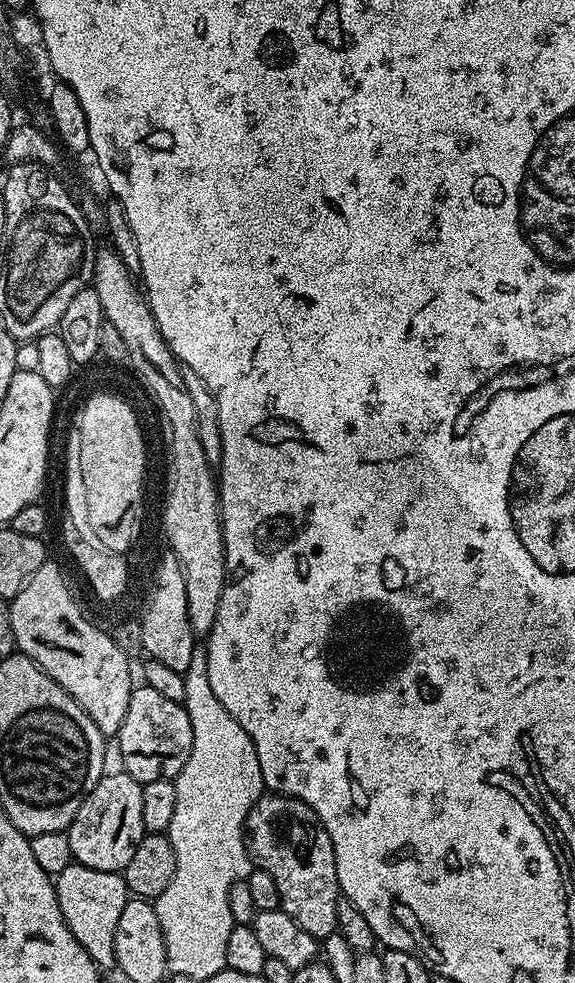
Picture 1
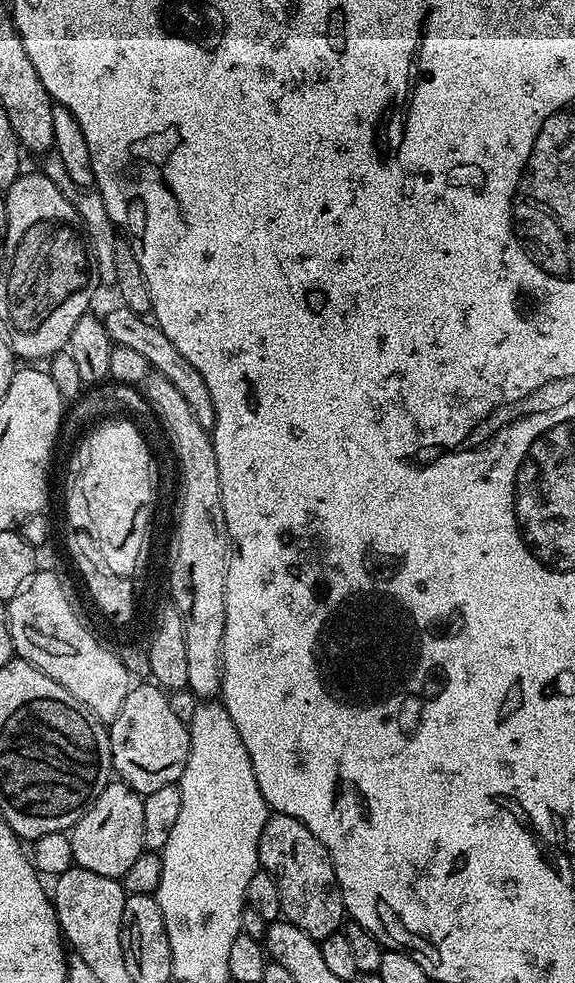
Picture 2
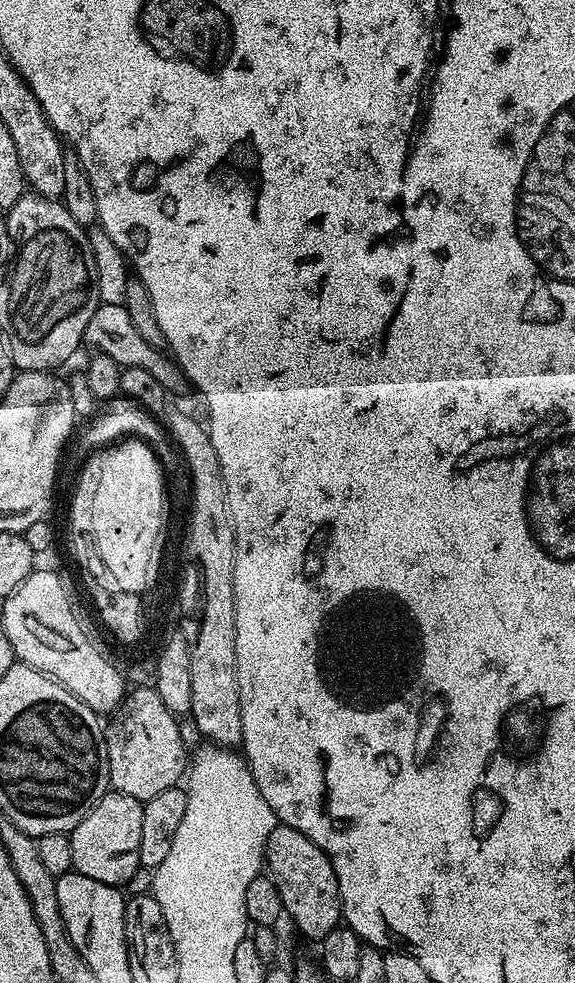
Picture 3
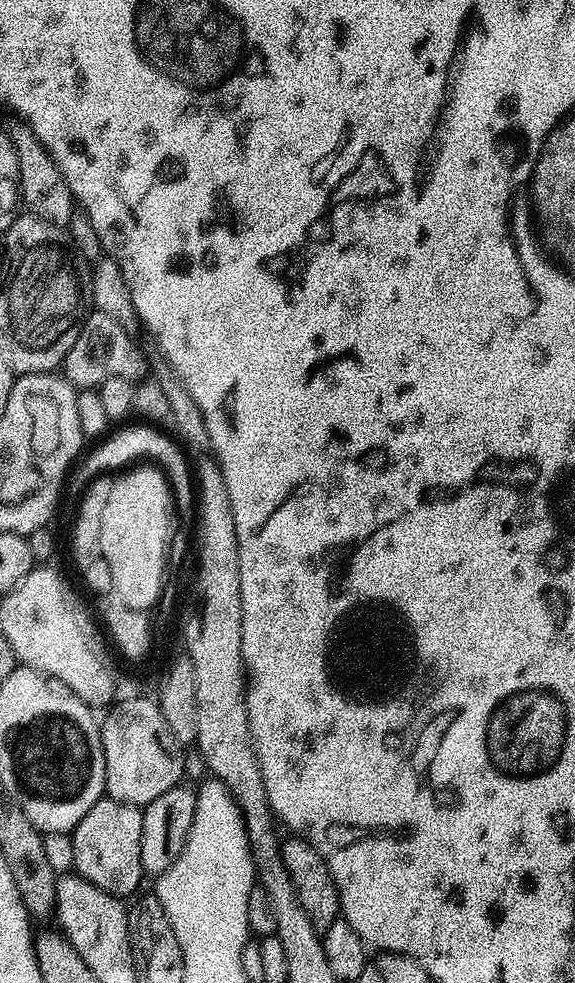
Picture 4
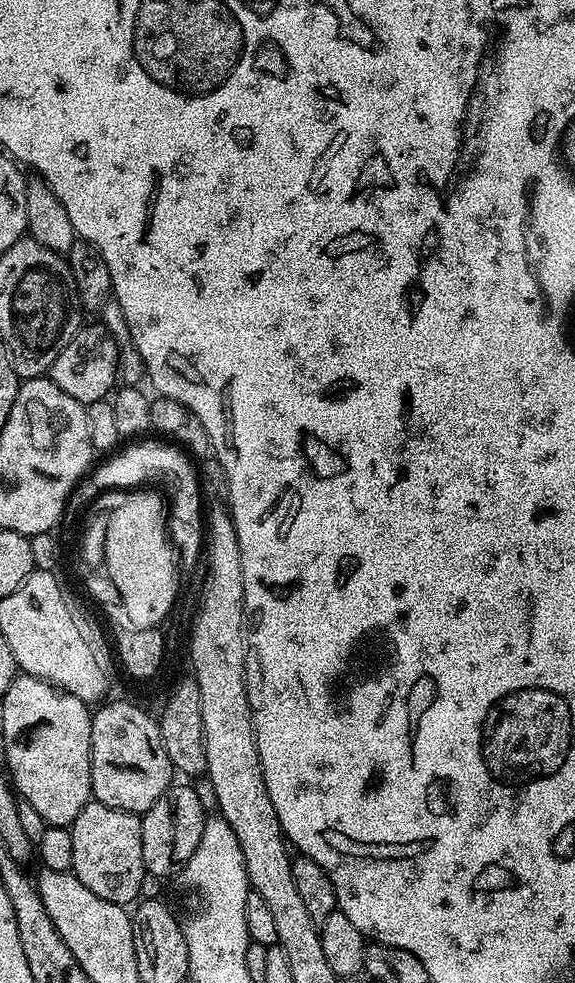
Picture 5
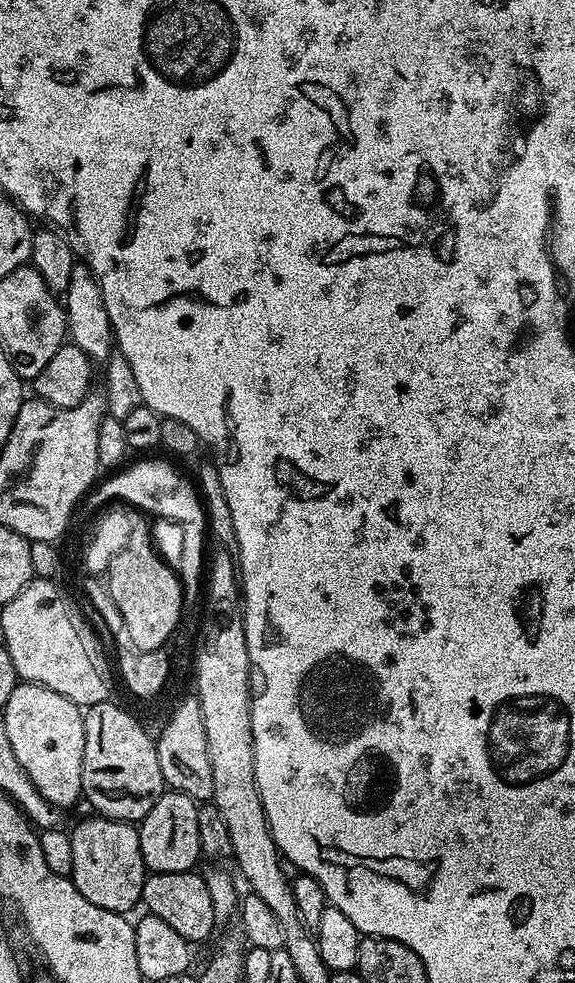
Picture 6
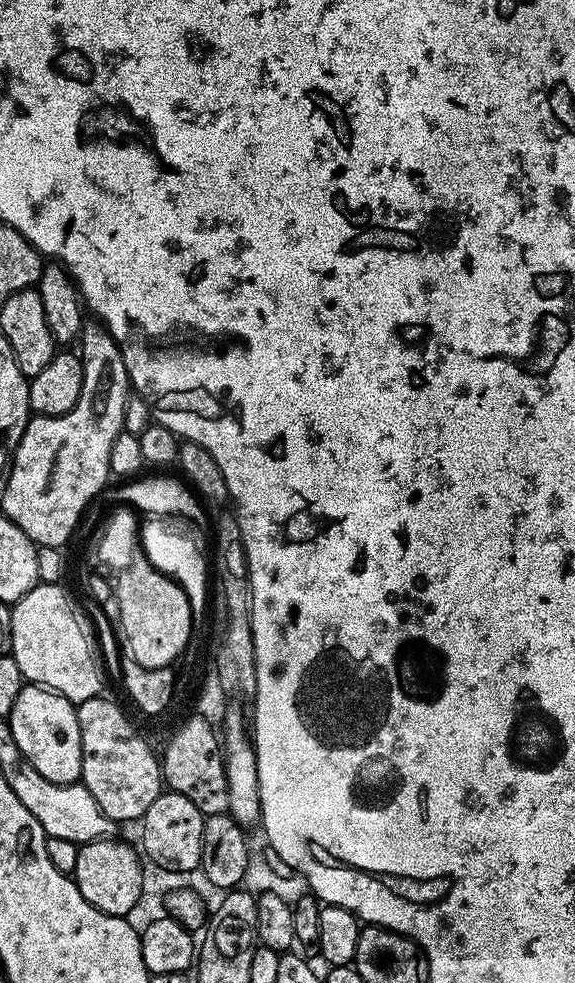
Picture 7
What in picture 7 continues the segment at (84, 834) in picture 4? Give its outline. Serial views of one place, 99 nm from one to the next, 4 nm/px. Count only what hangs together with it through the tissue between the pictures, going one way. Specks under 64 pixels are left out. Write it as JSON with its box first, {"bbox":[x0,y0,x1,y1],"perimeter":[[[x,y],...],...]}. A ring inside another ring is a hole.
{"bbox":[74,838,143,917],"perimeter":[[[101,838],[79,845],[74,879],[82,898],[106,914],[125,917],[139,902],[142,893],[143,866],[138,852],[137,856],[135,850],[123,844],[120,838]]]}

